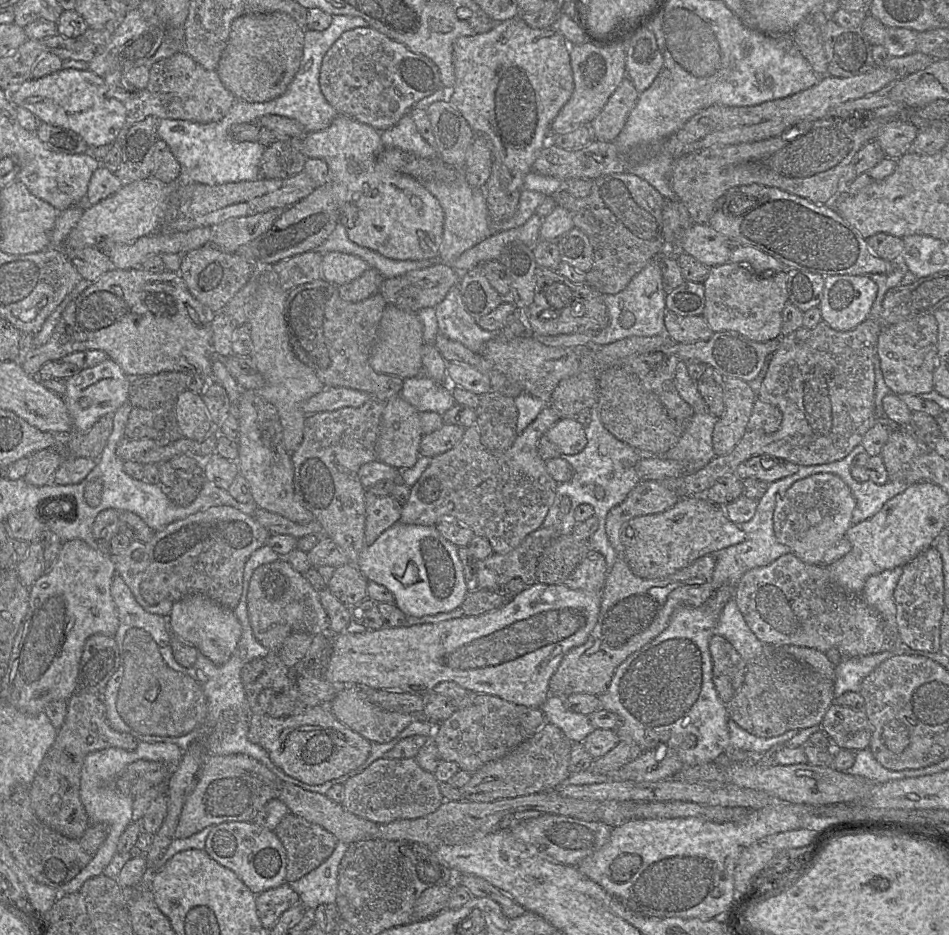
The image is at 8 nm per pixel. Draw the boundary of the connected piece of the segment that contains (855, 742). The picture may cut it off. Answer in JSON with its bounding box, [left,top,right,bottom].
[822,703,872,751]

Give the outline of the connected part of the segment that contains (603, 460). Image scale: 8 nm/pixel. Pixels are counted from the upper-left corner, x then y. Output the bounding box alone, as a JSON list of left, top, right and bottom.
[554,408,643,571]

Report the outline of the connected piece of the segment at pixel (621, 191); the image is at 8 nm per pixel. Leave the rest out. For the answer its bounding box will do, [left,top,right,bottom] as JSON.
[552,172,684,294]

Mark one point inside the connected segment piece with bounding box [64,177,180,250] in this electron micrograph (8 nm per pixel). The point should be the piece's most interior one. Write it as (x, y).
(136, 210)

